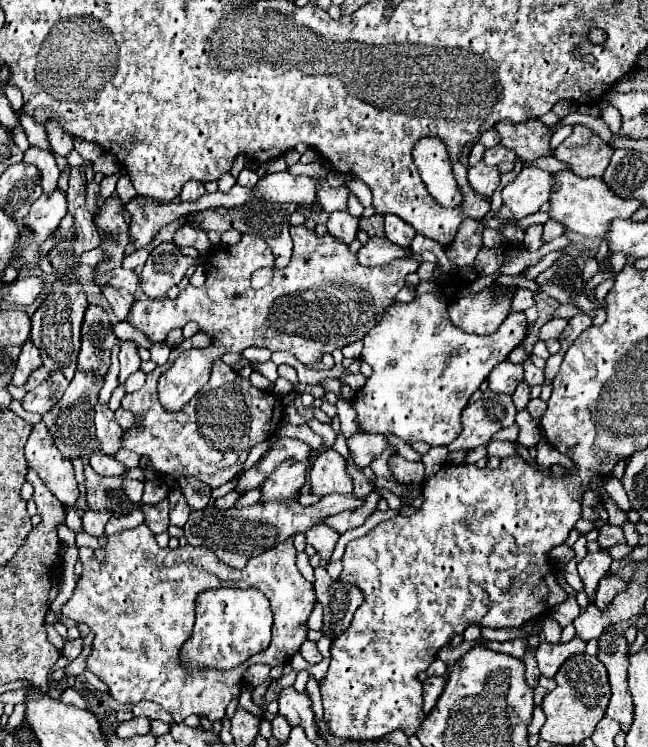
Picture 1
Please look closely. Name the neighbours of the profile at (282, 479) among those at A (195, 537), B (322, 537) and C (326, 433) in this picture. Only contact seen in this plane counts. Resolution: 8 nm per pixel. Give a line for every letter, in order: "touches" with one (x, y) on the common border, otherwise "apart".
A: touches (276, 498)
B: apart
C: apart

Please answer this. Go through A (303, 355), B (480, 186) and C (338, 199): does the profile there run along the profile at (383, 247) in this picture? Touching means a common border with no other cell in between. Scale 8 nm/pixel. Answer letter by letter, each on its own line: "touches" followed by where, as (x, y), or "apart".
A: touches (386, 264)
B: apart
C: apart

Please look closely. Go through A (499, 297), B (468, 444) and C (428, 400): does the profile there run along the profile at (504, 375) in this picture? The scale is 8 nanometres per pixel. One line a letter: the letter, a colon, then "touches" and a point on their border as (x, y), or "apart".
A: apart
B: touches (500, 392)
C: touches (493, 368)

